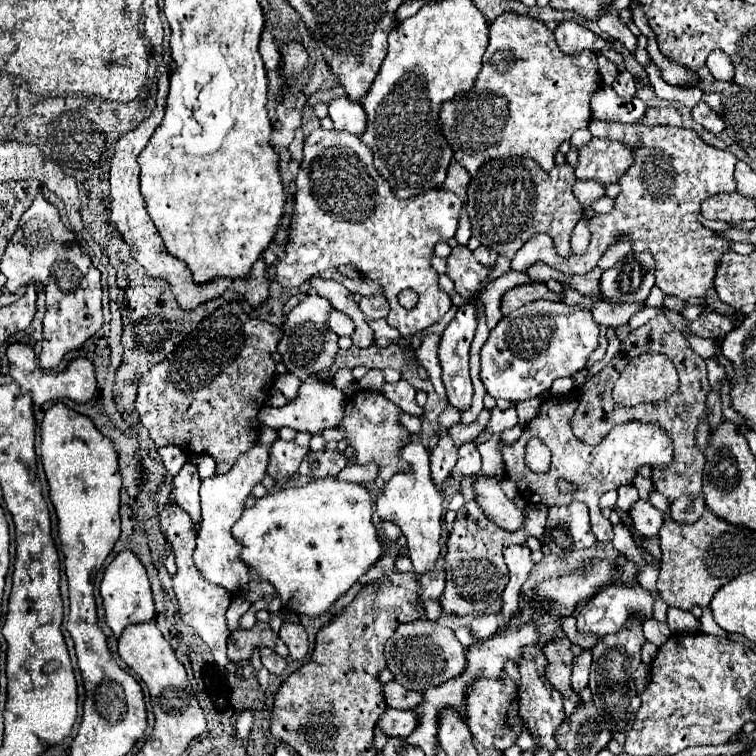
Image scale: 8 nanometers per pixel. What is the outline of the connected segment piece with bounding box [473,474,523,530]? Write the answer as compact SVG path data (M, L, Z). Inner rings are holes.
M477 474L477 480L473 484L473 492L475 492L475 502L479 504L479 508L483 510L483 516L491 522L495 522L499 528L505 530L517 530L521 528L523 522L523 510L515 508L515 504L503 494L499 476L493 478L485 478L481 474Z

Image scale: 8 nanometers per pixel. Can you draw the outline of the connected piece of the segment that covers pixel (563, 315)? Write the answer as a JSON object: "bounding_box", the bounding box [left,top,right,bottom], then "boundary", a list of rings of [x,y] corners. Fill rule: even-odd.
{"bounding_box":[481,300,599,400],"boundary":[[[537,300],[501,318],[491,330],[489,340],[481,348],[481,380],[493,398],[529,400],[547,392],[555,378],[583,370],[597,344],[599,326],[591,312],[563,302]]]}

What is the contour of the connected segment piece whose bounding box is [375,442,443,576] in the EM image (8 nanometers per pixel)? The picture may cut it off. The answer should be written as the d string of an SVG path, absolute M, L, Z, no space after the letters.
M409 442L401 450L401 458L405 458L413 470L405 474L395 474L389 482L385 482L377 494L375 508L381 520L393 522L401 528L401 534L407 538L409 558L413 562L415 574L427 574L435 570L435 562L439 558L439 538L441 538L441 512L443 512L443 496L435 488L429 476L429 454L421 442Z

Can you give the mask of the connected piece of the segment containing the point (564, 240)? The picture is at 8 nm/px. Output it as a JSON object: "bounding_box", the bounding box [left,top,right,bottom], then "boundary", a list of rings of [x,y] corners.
{"bounding_box":[465,158,583,260],"boundary":[[[497,158],[485,162],[467,186],[465,206],[471,218],[473,236],[479,238],[481,246],[513,260],[515,252],[533,234],[543,232],[553,238],[559,256],[569,256],[571,230],[583,216],[583,210],[571,192],[575,180],[573,168],[567,162],[561,166],[555,164],[549,172],[531,158]]]}

